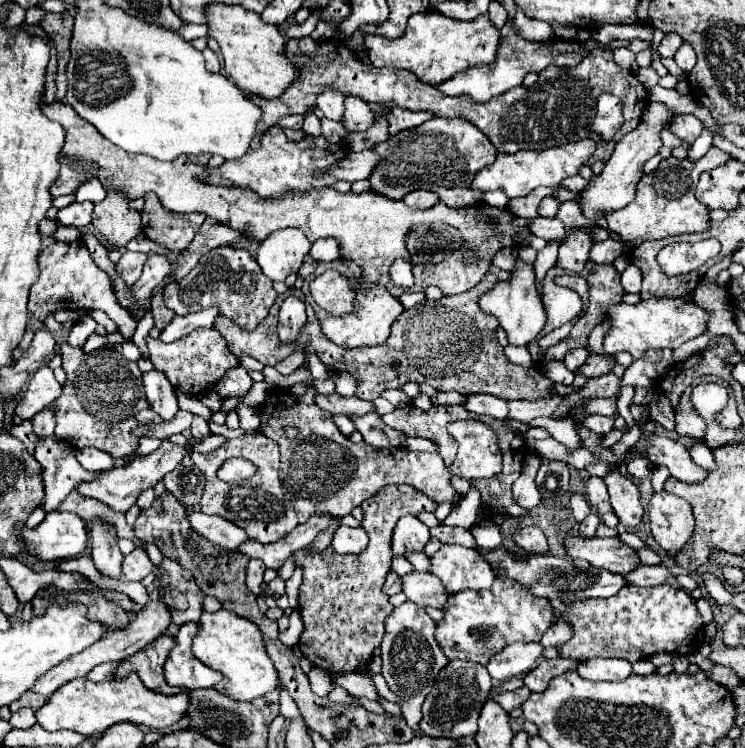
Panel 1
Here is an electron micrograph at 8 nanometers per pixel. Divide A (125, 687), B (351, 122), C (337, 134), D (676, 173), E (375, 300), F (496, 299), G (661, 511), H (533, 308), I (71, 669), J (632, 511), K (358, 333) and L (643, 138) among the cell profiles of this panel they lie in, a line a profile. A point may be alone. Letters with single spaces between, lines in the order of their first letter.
A
B
C
D
E K
F H
G
I
J
L

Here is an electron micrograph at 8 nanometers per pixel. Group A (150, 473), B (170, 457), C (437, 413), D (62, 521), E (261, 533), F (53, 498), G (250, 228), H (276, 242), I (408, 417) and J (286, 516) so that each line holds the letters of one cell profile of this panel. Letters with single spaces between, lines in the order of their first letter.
A B
C I
D
E J
F
G
H

